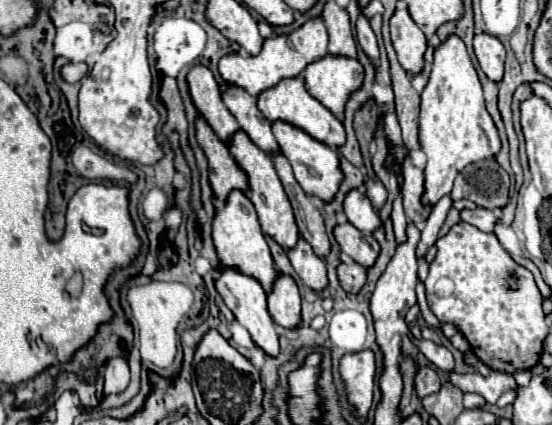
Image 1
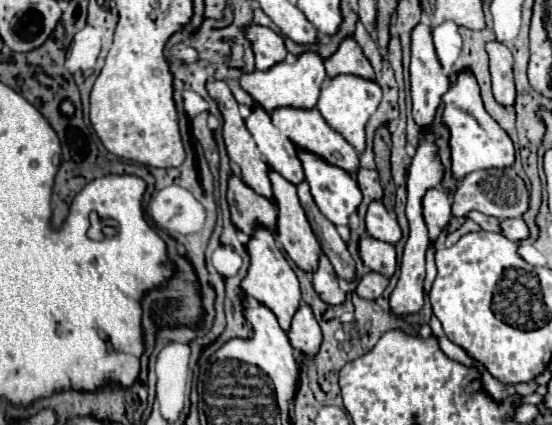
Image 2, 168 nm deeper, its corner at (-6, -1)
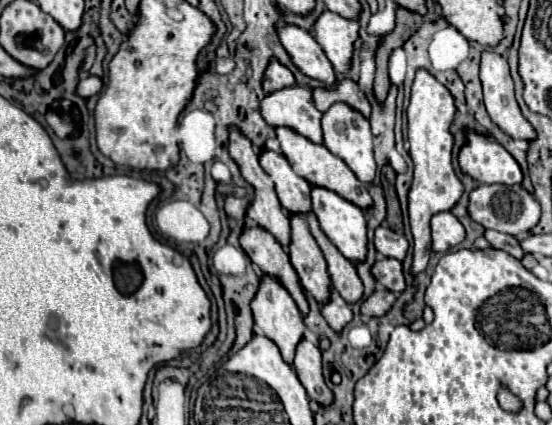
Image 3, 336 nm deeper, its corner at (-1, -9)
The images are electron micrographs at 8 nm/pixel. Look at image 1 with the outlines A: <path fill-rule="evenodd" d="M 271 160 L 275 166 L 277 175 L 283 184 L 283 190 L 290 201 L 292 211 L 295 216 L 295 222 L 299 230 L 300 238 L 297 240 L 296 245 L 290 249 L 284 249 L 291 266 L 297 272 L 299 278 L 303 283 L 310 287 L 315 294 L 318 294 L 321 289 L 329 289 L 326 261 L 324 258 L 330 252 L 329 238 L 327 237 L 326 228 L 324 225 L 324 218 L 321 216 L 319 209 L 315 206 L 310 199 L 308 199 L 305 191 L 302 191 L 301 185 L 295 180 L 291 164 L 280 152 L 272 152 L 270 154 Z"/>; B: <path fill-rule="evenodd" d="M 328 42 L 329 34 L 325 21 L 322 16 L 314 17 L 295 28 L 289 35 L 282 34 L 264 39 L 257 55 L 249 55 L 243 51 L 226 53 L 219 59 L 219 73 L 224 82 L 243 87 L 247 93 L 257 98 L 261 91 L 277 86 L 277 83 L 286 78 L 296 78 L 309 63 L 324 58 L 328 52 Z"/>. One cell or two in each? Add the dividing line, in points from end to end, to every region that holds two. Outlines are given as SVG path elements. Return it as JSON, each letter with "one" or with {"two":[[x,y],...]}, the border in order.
{"A":{"two":[[300,238],[311,248],[323,258]]},"B":"one"}

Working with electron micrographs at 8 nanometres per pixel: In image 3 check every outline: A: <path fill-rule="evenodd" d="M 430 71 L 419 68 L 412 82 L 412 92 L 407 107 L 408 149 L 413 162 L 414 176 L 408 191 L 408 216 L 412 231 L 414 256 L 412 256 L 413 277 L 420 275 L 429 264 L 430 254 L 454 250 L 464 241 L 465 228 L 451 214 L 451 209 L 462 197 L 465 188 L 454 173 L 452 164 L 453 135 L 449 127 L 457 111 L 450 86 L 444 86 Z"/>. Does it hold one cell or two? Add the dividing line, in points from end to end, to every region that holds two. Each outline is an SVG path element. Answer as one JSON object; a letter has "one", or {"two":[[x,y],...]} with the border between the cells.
{"A":{"two":[[450,211],[440,210],[429,219],[431,251]]}}

